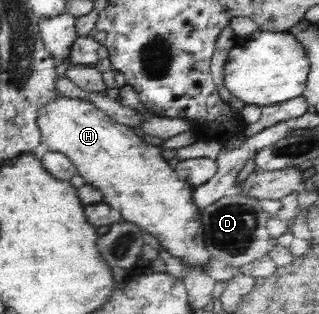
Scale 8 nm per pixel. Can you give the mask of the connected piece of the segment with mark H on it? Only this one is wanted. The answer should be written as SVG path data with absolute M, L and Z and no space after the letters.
M56 95L44 101L37 110L36 124L41 135L41 143L52 152L61 152L77 168L86 184L95 186L102 192L103 201L120 212L123 220L134 223L152 234L161 246L172 256L180 258L184 265L200 265L211 257L205 249L204 229L201 215L194 204L192 195L196 190L187 182L182 182L162 156L162 147L148 144L135 130L108 116L94 103L82 98Z

